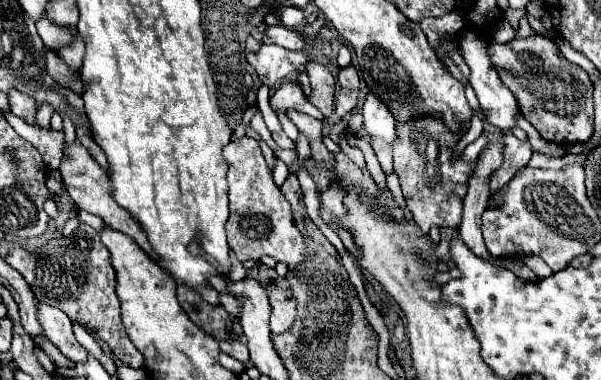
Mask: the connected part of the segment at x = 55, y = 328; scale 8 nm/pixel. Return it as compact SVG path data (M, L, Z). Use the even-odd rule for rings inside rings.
M40 303L38 319L44 327L46 337L60 349L64 357L68 357L74 363L82 363L84 359L88 359L88 351L76 341L72 333L72 323L60 309Z

